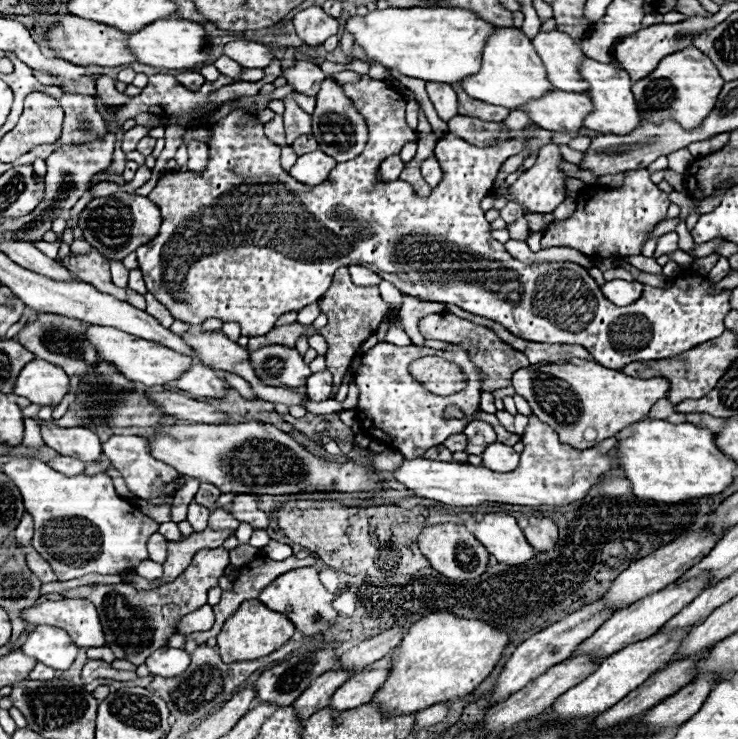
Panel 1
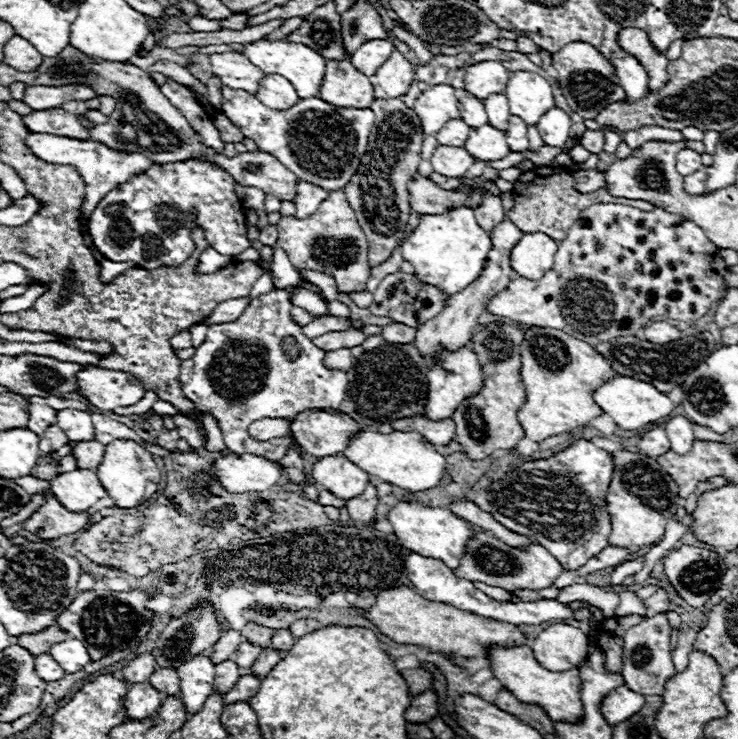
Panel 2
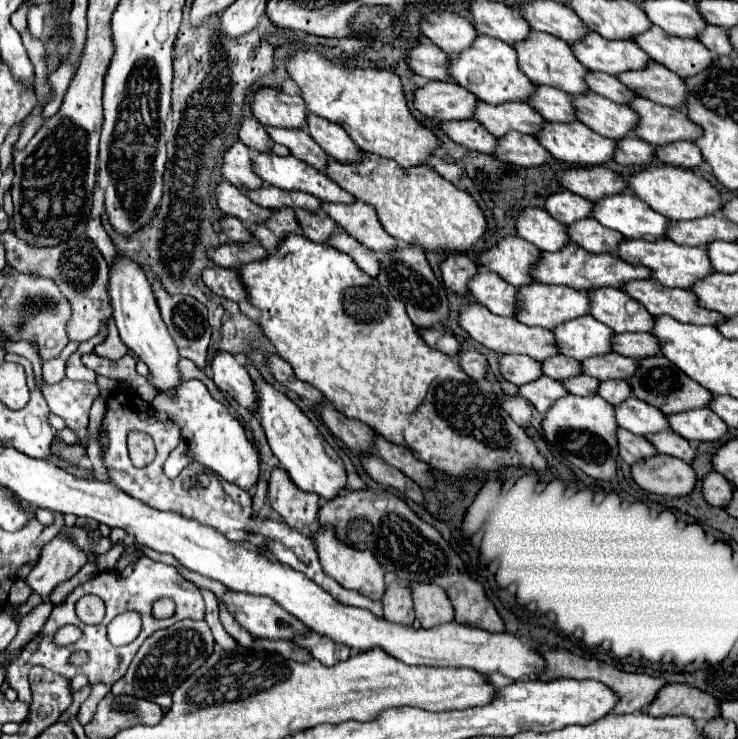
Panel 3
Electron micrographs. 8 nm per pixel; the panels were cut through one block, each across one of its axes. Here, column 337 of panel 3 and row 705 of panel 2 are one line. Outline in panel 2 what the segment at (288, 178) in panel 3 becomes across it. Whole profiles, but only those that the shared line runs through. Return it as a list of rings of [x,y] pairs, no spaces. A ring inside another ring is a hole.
[[[204,654],[194,656],[176,670],[180,678],[180,700],[188,714],[196,714],[206,698],[214,694],[214,670],[216,666]]]

